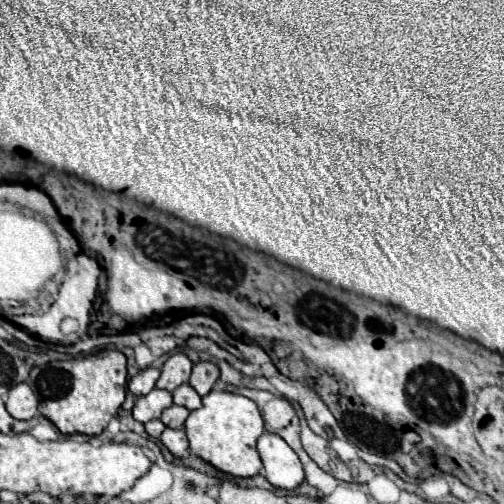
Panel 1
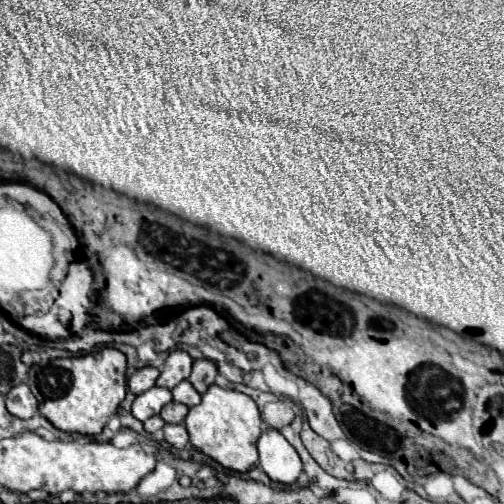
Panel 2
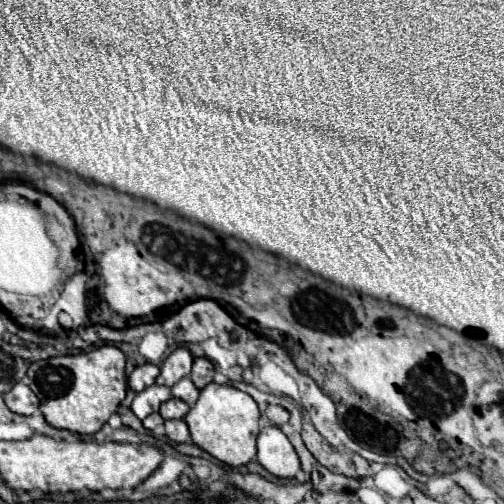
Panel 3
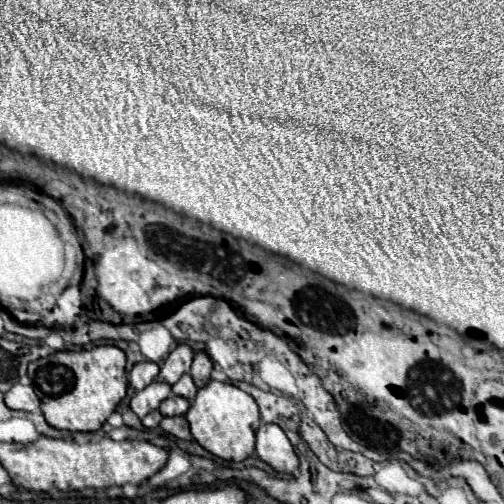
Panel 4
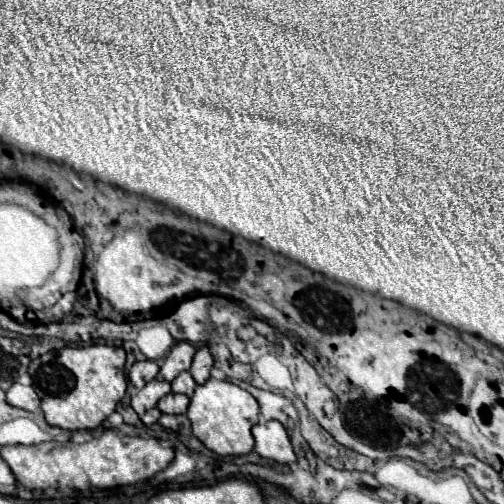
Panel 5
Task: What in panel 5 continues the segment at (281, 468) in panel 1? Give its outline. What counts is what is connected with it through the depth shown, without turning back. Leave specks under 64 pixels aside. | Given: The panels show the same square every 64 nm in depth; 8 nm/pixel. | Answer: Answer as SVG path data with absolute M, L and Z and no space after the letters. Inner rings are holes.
M276 420L260 422L252 428L252 436L256 440L254 450L262 458L274 460L278 464L294 464L296 462L296 454L292 450L288 432L280 422L276 422Z

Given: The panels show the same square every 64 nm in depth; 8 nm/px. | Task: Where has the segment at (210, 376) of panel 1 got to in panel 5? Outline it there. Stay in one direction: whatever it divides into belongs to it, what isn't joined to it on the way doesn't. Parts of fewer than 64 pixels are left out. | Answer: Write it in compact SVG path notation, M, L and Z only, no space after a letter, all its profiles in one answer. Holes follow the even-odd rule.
M202 346L196 356L194 356L194 362L192 362L192 368L190 368L190 374L192 378L196 380L196 384L204 384L208 378L210 378L210 368L214 364L214 358L208 350L208 346Z

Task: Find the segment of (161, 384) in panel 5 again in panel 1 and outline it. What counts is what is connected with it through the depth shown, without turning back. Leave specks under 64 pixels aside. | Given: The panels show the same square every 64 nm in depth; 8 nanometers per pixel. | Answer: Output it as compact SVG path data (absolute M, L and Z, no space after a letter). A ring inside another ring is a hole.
M154 388L150 394L146 396L140 396L134 404L134 410L132 410L132 416L146 424L148 420L154 420L154 418L160 418L162 412L166 408L172 406L172 394L168 390L158 390Z

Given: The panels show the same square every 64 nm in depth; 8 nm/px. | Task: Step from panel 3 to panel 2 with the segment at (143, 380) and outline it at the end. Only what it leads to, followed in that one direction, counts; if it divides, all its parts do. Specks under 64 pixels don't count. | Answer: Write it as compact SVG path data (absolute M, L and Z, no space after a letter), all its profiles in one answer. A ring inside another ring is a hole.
M152 366L140 368L140 370L136 370L136 372L128 378L128 390L130 390L132 394L142 394L142 392L150 390L150 388L156 384L158 376L160 376L158 368L152 368Z

